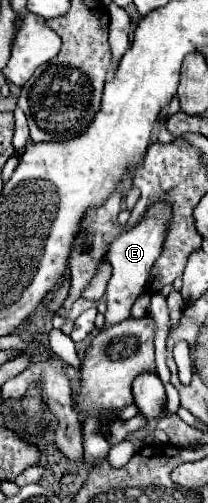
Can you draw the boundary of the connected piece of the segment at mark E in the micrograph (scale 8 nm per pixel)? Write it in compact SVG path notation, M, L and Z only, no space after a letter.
M157 201L153 207L149 207L149 211L141 219L141 223L137 223L129 231L121 233L111 243L107 259L109 259L109 263L113 267L113 275L111 275L107 291L105 291L105 303L107 303L107 313L105 313L107 321L105 321L105 327L121 323L123 319L127 319L129 311L131 311L131 307L135 303L135 299L145 291L151 267L155 265L155 261L161 255L171 215L173 215L173 207L167 201Z

